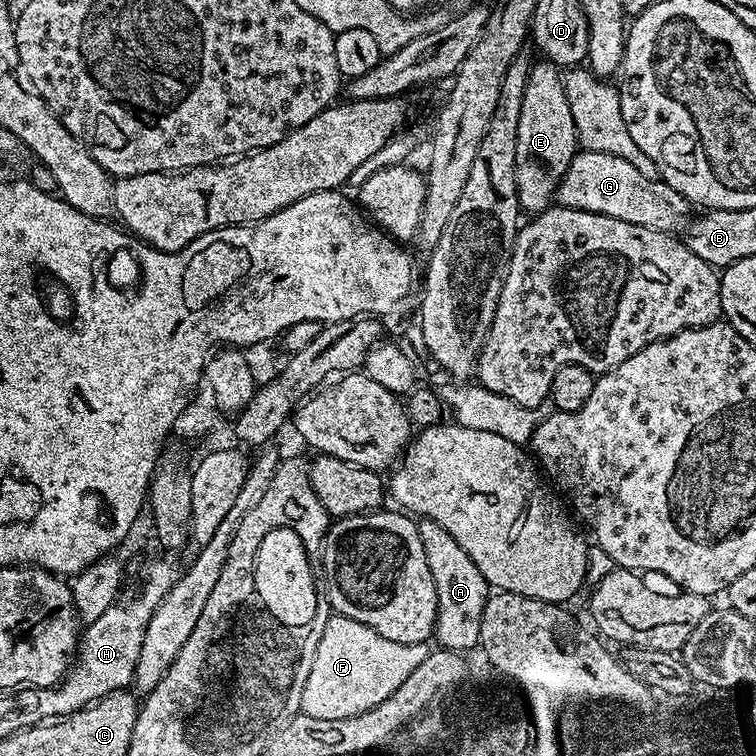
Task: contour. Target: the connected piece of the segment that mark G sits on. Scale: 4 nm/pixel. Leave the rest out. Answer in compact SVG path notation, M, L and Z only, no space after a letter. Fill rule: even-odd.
M577 151L562 182L556 187L554 200L561 208L586 210L666 233L676 230L672 228L679 229L690 216L689 200L678 194L674 186L659 178L641 174L635 166L626 162L626 158L601 152Z

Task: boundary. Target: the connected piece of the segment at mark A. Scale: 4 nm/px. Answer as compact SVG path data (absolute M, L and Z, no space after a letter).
M421 519L416 525L422 538L422 550L426 550L426 566L430 566L430 578L434 578L436 591L436 631L434 640L441 649L467 653L467 648L476 648L482 630L482 610L490 595L490 585L474 566L474 558L438 526L438 522Z

